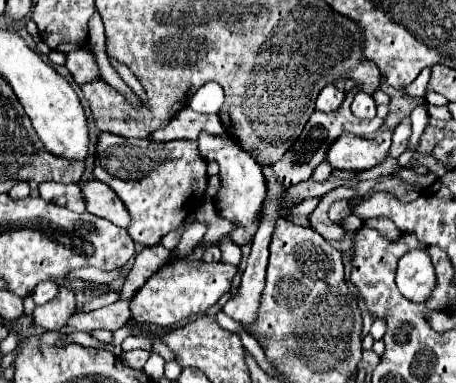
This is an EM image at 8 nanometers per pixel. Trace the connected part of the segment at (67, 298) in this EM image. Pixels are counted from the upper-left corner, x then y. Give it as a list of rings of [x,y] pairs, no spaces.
[[[61,286],[59,294],[51,302],[47,302],[43,306],[35,306],[33,322],[45,330],[59,330],[73,316],[75,304],[77,304],[75,294],[71,290],[67,290],[65,286]]]

